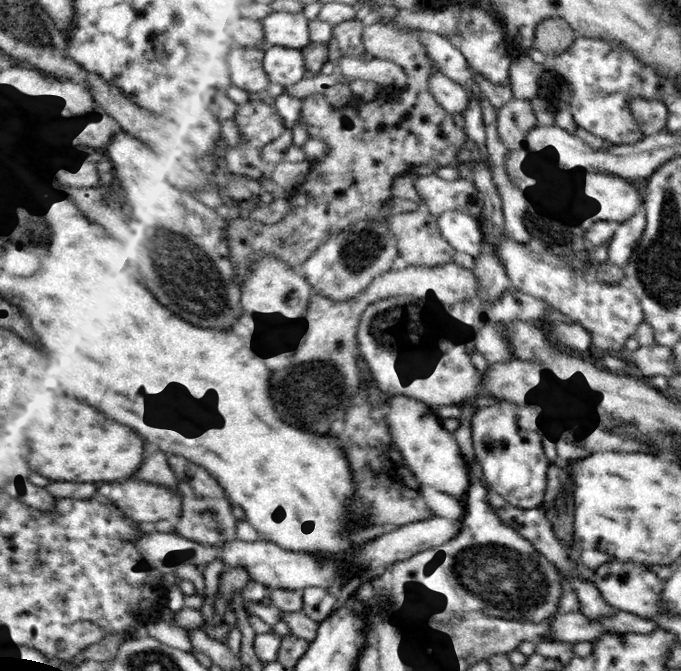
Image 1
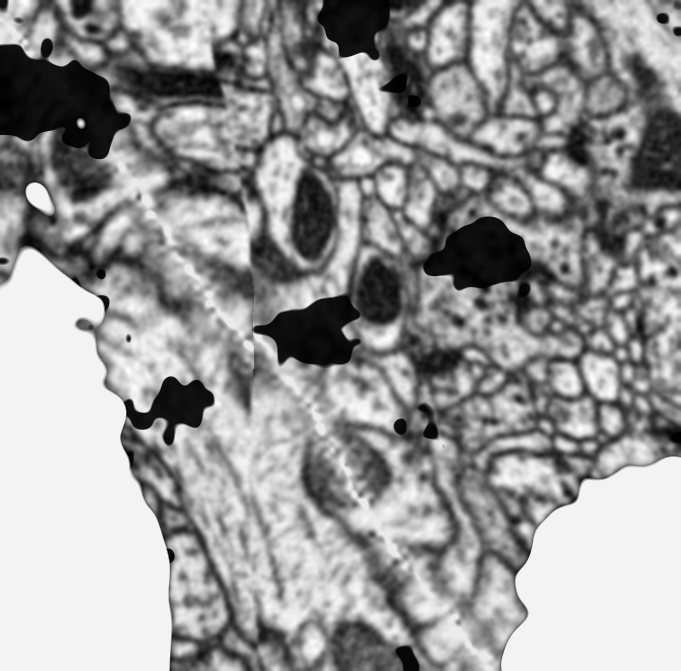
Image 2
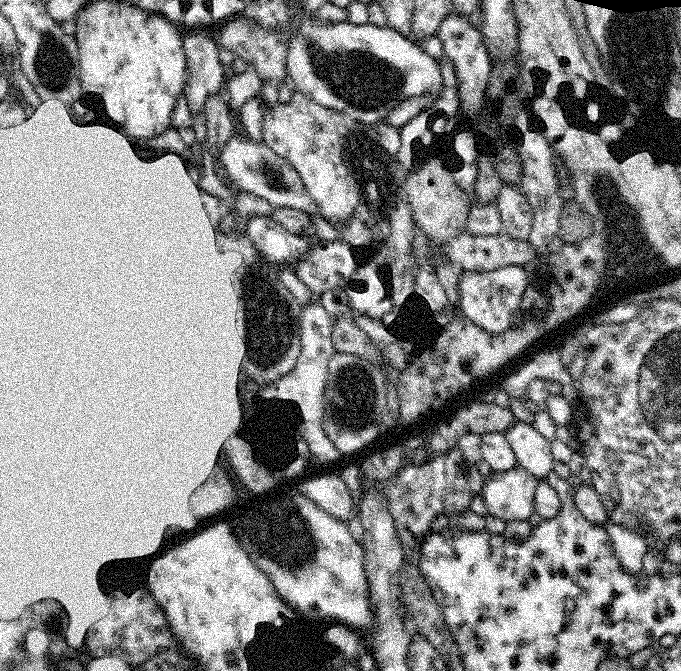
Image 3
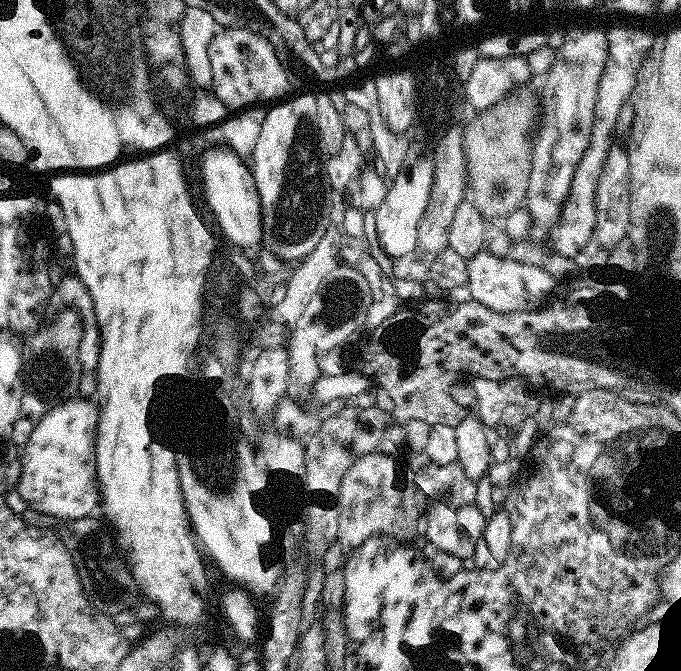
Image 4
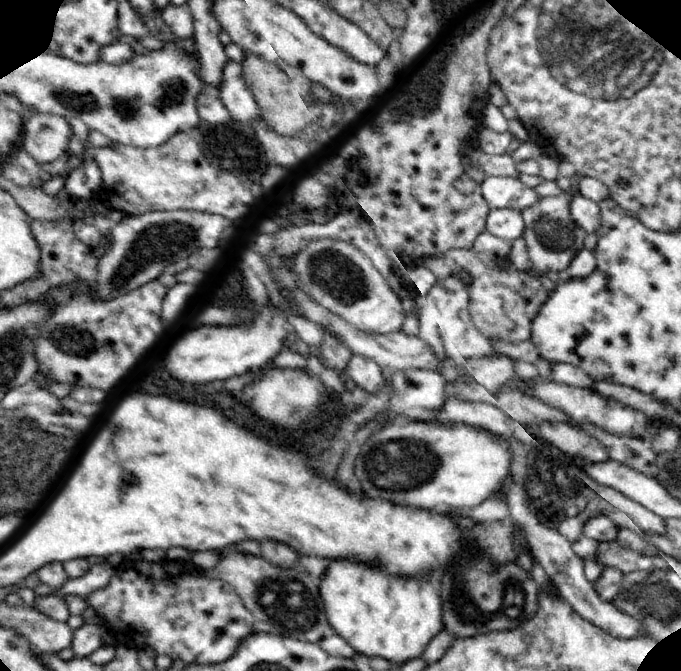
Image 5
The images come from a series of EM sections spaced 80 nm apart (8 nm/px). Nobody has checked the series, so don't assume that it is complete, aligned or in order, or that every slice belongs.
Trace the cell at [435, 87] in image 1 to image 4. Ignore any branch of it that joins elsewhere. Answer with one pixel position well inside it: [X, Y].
[503, 286]

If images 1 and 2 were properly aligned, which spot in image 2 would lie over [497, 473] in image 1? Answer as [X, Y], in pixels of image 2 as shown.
[201, 150]

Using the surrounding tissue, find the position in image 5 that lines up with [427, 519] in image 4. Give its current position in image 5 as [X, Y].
[537, 271]

